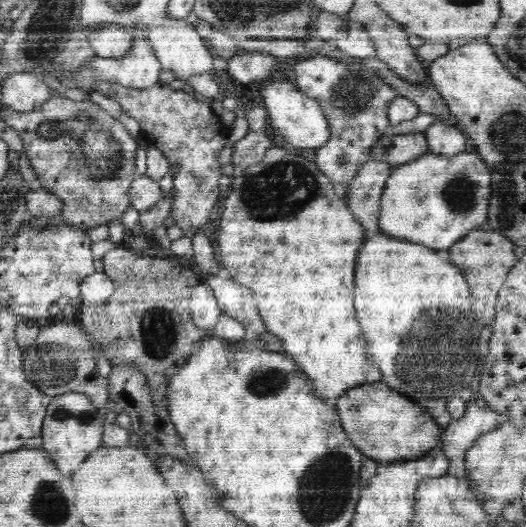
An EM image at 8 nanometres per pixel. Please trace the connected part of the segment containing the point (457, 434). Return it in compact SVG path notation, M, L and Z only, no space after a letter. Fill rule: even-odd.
M473 401L468 402L464 415L460 419L452 418L441 433L440 448L449 459L449 475L466 477L466 451L483 433L496 429L506 421L510 421L509 417L488 407L479 408Z

